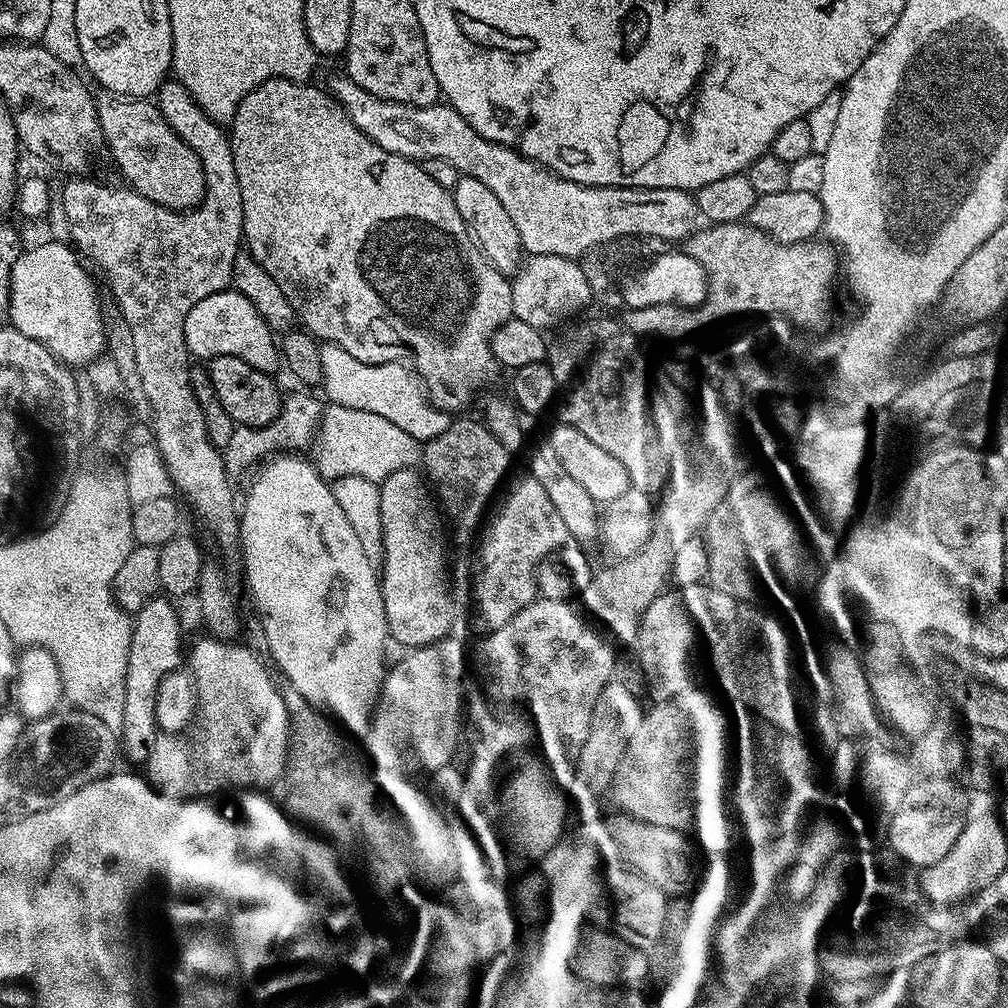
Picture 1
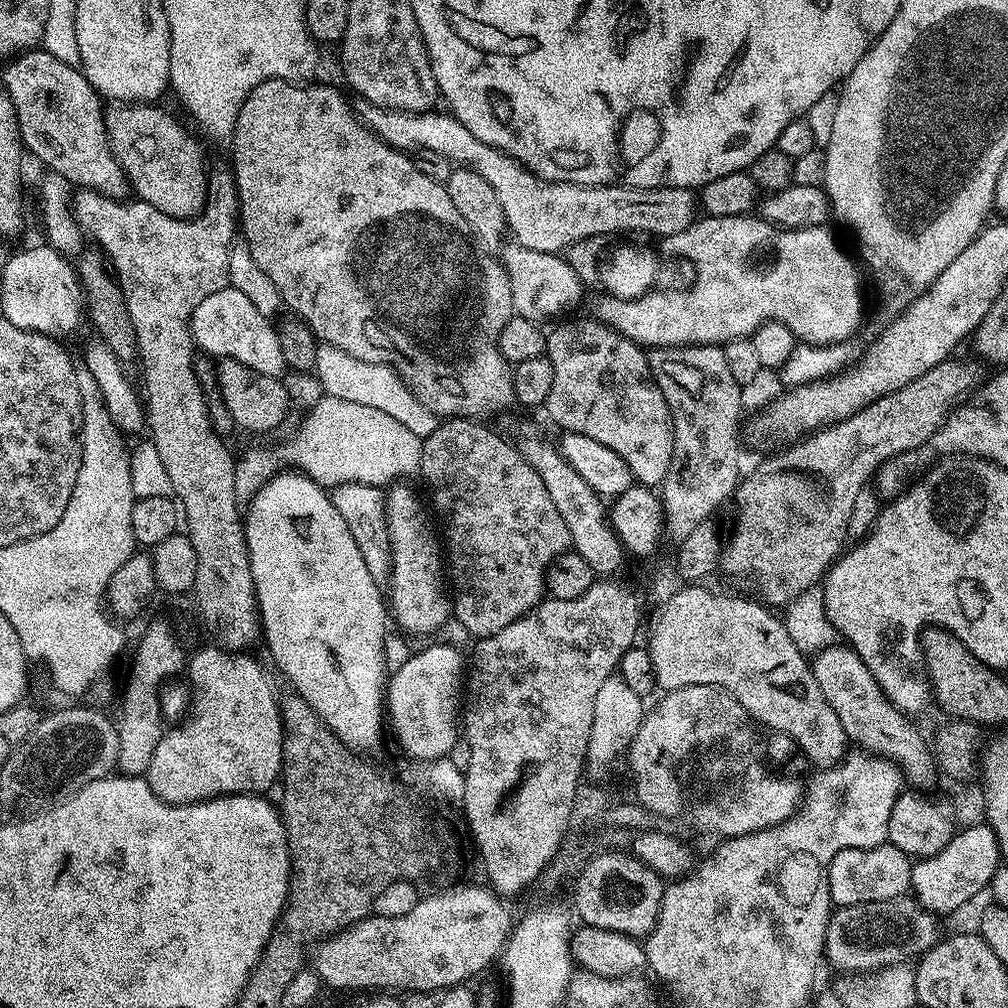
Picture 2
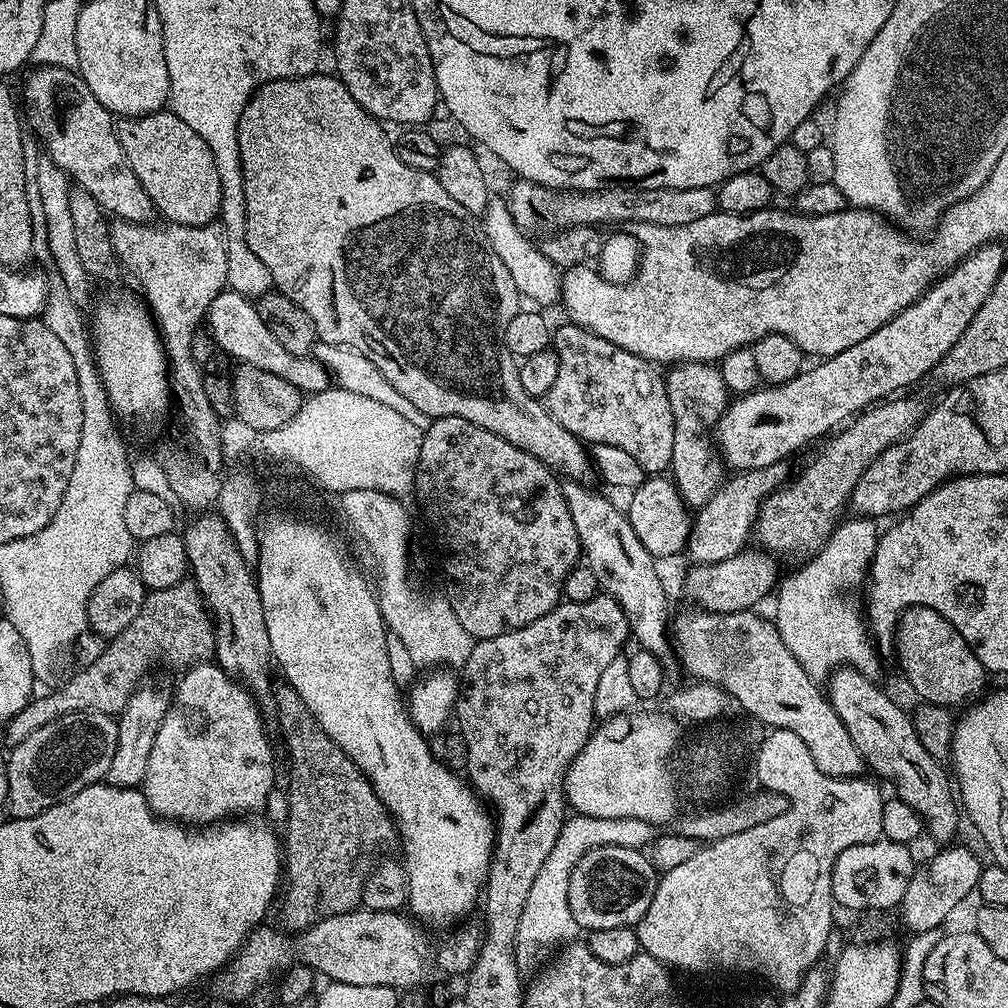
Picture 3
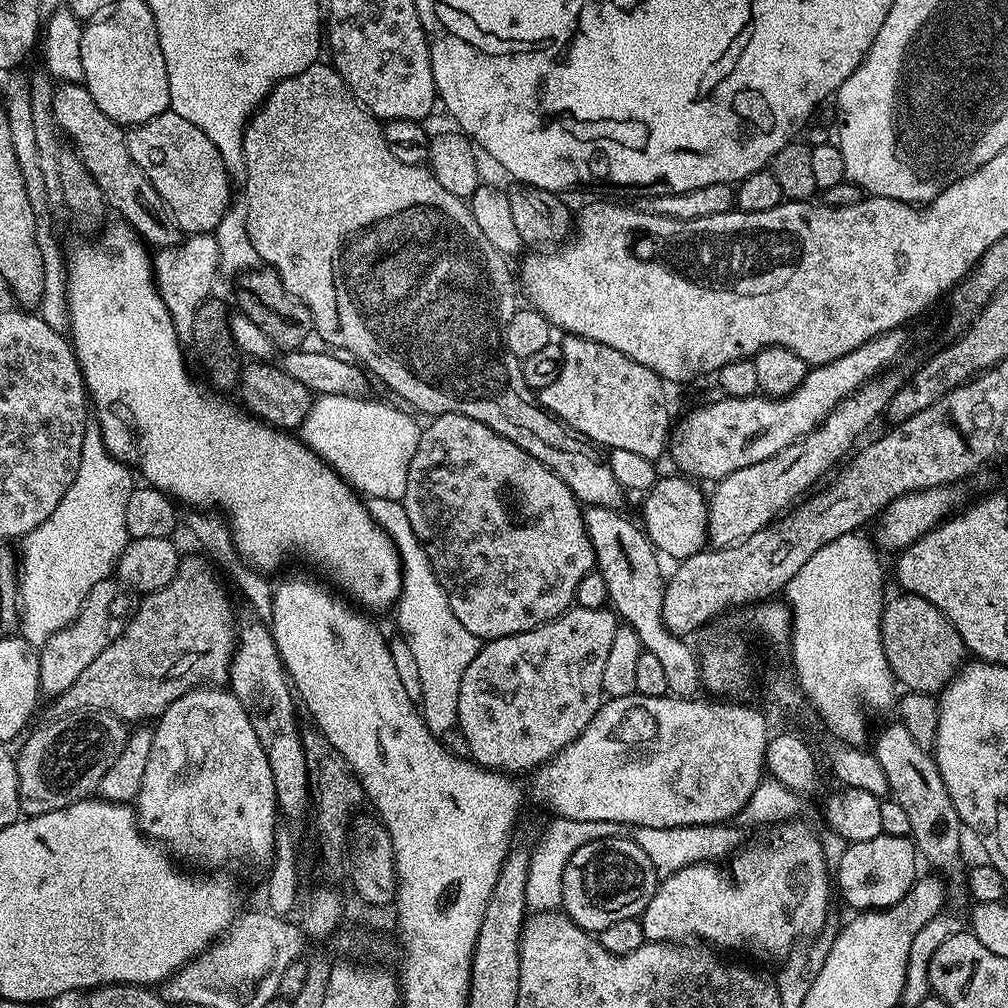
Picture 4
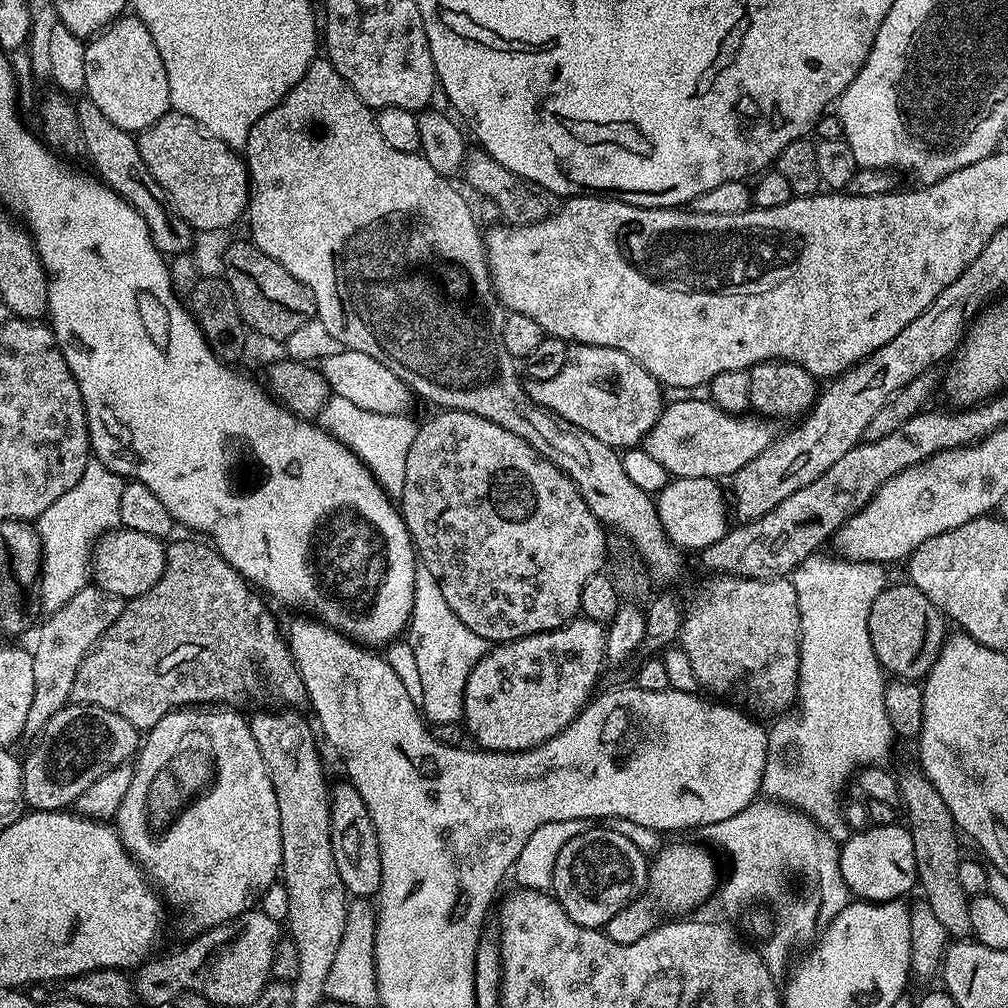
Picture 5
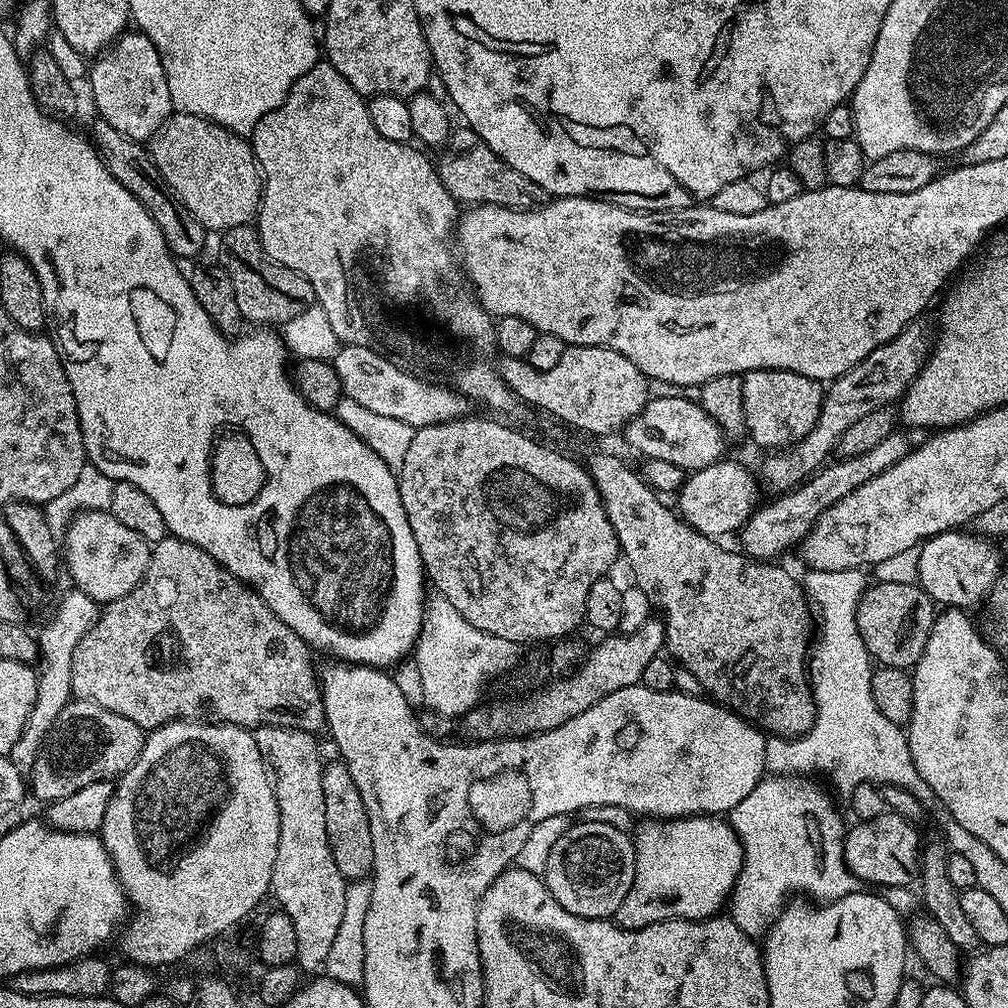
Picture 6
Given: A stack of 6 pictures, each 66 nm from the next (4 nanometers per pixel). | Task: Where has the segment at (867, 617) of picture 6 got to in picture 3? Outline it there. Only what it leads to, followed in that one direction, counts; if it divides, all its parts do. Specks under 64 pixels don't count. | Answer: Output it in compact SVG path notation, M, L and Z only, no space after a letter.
M905 608L898 617L894 641L895 652L897 658L900 659L900 668L904 671L909 686L921 696L919 699L925 704L937 704L952 710L955 709L955 704L967 705L969 702L975 701L985 691L986 673L982 662L978 662L978 658L966 642L966 638L962 638L962 634L958 634L958 630L953 624L945 616L938 614L938 610L933 608Z

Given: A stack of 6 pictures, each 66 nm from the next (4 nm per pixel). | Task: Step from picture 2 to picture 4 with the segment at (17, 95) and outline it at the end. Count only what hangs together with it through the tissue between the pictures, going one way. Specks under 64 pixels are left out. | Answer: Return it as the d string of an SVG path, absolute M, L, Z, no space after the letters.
M61 83L55 89L52 95L52 118L81 156L94 182L101 187L107 207L120 215L117 217L126 221L129 227L135 228L141 240L149 245L156 244L161 249L180 243L182 233L178 222L166 218L164 200L158 190L154 190L150 178L142 174L142 166L138 166L138 162L134 162L130 156L125 129L102 114L102 110L98 110L98 102L90 98L90 90L83 83Z

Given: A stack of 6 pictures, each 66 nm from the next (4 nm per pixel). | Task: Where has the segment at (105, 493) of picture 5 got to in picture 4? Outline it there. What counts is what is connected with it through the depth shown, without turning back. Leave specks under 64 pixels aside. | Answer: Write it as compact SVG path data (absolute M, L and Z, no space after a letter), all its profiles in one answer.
M89 427L88 433L82 438L82 458L78 462L78 474L74 478L74 482L66 490L66 494L62 494L62 502L58 502L58 506L54 506L54 514L50 514L50 518L46 518L46 522L42 522L42 526L38 526L23 537L21 548L18 548L18 575L20 577L20 632L25 640L32 643L33 646L39 646L49 640L49 638L58 630L62 630L66 625L71 624L76 616L80 613L82 602L86 602L86 594L90 594L90 590L94 586L98 586L98 582L109 579L113 575L116 563L120 560L122 550L128 544L130 539L126 530L126 502L130 498L134 487L133 469L124 464L118 458L114 458L110 454L110 450L104 445L104 439L100 433L99 427Z

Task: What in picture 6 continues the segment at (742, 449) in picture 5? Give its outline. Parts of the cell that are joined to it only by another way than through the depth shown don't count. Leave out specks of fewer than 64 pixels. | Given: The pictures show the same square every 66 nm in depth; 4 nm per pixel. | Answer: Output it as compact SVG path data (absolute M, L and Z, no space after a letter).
M658 397L649 399L647 406L624 425L622 436L628 439L628 444L636 452L641 452L641 457L662 462L674 462L685 474L702 470L706 466L716 463L725 455L724 443L726 437L720 427L711 420L699 402L686 398Z

